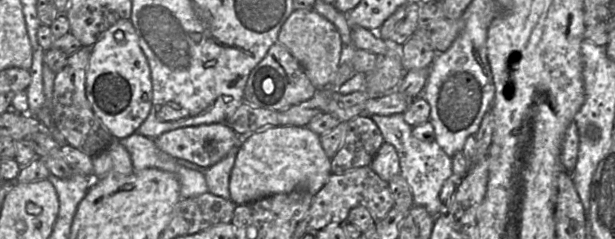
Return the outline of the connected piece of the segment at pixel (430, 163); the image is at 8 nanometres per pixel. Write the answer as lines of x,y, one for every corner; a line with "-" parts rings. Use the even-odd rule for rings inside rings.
403,114
389,116
371,115
371,119
380,129
384,142
391,144
397,151
400,163
400,174
407,181
414,200
414,205
424,207
434,218
439,215
439,194
446,180
453,177
452,160
437,144
423,142
412,134
412,126
404,119

